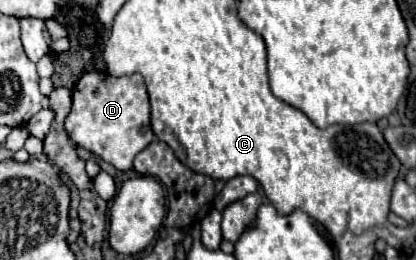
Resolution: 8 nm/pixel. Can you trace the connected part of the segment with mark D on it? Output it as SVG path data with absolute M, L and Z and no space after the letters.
M90 71L82 75L72 93L72 111L66 117L68 135L84 149L120 171L132 169L134 157L154 141L150 129L150 101L142 75L112 77Z

